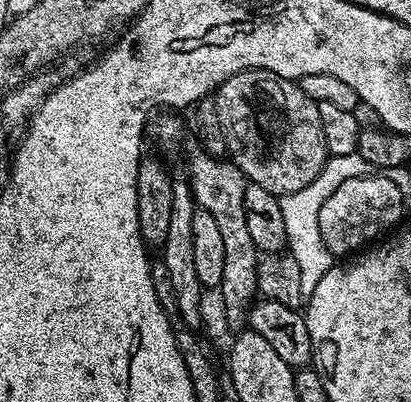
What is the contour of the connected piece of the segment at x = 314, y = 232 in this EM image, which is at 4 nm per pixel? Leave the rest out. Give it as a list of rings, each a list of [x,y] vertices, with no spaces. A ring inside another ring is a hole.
[[[357,152],[349,156],[329,156],[323,172],[311,183],[300,191],[288,193],[279,198],[286,223],[288,249],[292,258],[298,263],[301,272],[301,290],[306,297],[312,295],[323,275],[326,275],[326,271],[332,269],[336,263],[336,259],[325,245],[325,239],[321,234],[321,209],[326,199],[330,198],[342,183],[352,178],[371,176],[373,171],[372,165],[366,163]]]

